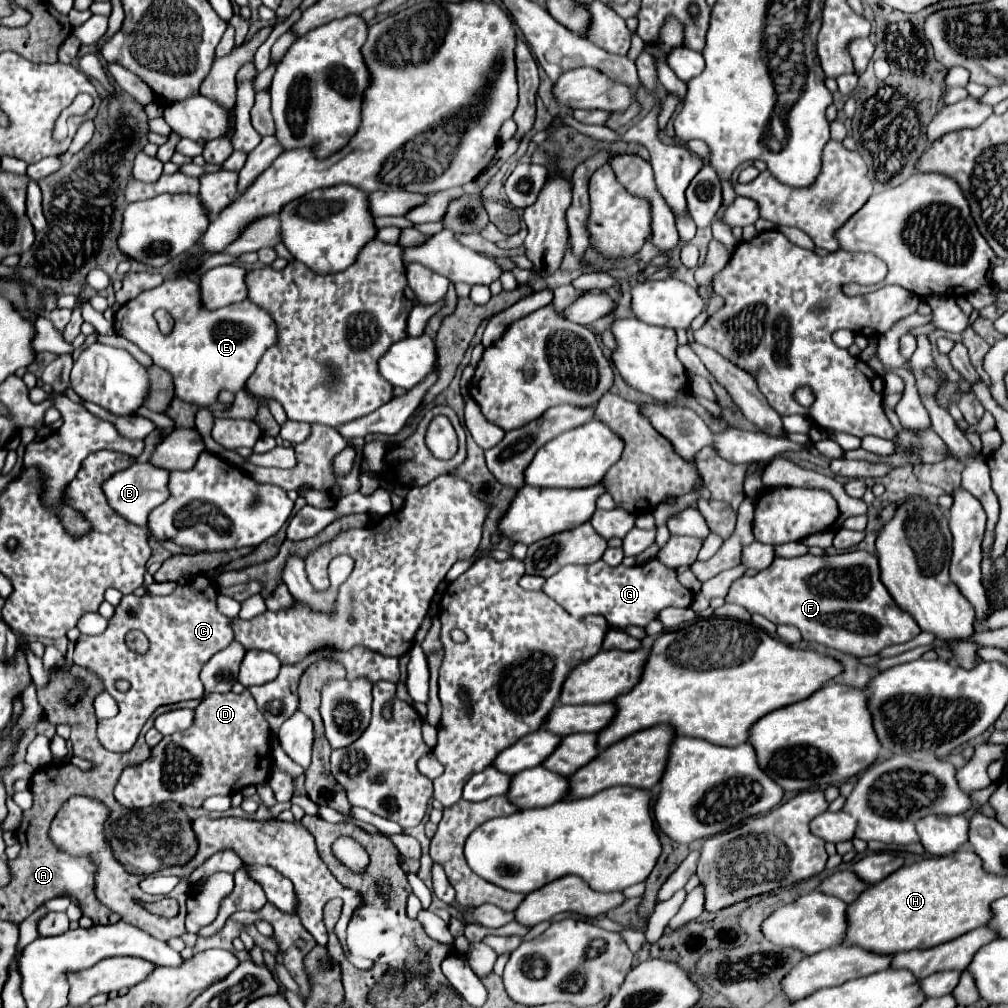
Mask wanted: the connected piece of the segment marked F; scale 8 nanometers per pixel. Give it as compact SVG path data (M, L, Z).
M865 550L835 556L775 558L765 572L735 580L725 602L739 604L751 614L761 614L777 626L795 626L803 640L819 642L855 658L879 654L885 646L909 642L921 632L911 616L897 608L879 580L877 556Z

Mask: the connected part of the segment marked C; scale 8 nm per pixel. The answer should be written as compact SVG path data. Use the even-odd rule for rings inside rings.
M203 574L183 576L175 592L169 596L123 596L103 634L79 636L73 654L75 664L95 672L101 678L105 692L109 692L119 706L119 714L115 718L105 718L97 724L99 742L107 750L131 750L143 724L159 706L203 698L203 684L199 680L203 664L215 652L233 642L229 618L219 614L215 608L217 594L217 580ZM133 628L141 630L149 640L149 650L145 654L137 654L125 646L125 634ZM117 678L129 680L131 690L125 694L115 690Z

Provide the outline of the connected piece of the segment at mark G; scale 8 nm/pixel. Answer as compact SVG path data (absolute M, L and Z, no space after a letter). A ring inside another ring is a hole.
M657 558L635 566L609 566L603 560L589 566L565 566L547 578L543 592L561 604L571 616L583 618L587 614L601 614L613 628L627 628L631 624L647 626L663 608L687 608L693 602L693 592L679 584L677 572L661 564Z

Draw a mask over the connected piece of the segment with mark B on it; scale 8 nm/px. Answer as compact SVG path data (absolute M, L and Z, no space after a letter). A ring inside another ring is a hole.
M133 464L113 476L109 476L105 482L103 482L103 494L109 502L109 506L119 514L123 516L127 522L135 524L135 526L141 526L141 528L147 528L147 536L149 540L157 540L153 536L153 532L149 530L149 524L147 524L147 516L149 512L167 500L167 478L169 478L169 472L161 470L161 468L153 468L151 464Z

